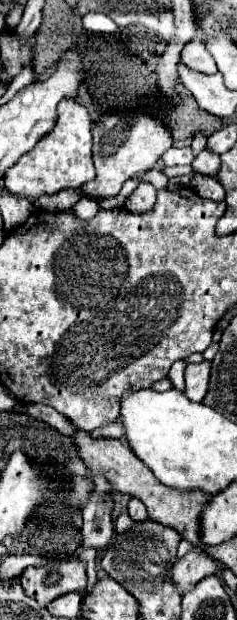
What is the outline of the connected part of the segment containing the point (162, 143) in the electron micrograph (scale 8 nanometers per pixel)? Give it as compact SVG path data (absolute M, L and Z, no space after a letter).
M128 112L106 114L96 122L92 136L94 136L92 154L94 154L96 178L92 182L86 182L86 186L80 188L86 198L118 196L122 184L128 178L134 178L134 176L140 178L144 172L154 168L156 160L172 146L172 138L164 122L160 122L148 112L136 114L134 118L130 118Z

